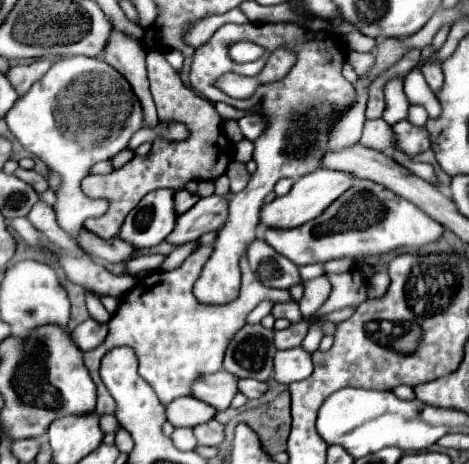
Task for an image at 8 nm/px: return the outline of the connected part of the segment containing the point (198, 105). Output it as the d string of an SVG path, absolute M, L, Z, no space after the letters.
M151 50L147 54L147 74L151 82L151 94L156 105L159 121L183 123L191 136L185 140L163 140L155 138L151 152L147 156L135 156L131 162L127 162L123 168L113 170L105 176L87 176L81 184L83 192L87 196L107 198L109 210L105 216L85 220L85 228L99 238L115 238L119 232L119 226L123 224L125 216L139 204L139 200L159 188L169 190L183 190L187 182L197 180L217 180L225 174L227 166L233 160L233 144L223 134L223 122L221 116L215 112L213 104L201 96L197 96L191 88L185 88L179 74L169 66L165 56L157 50Z

